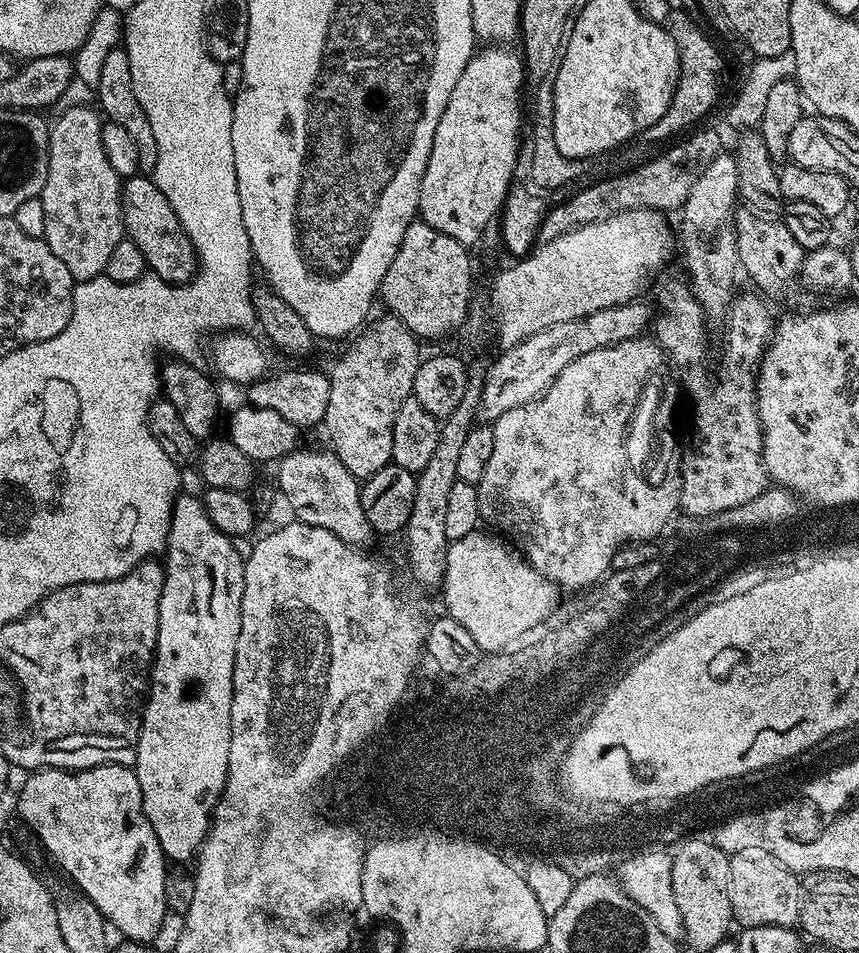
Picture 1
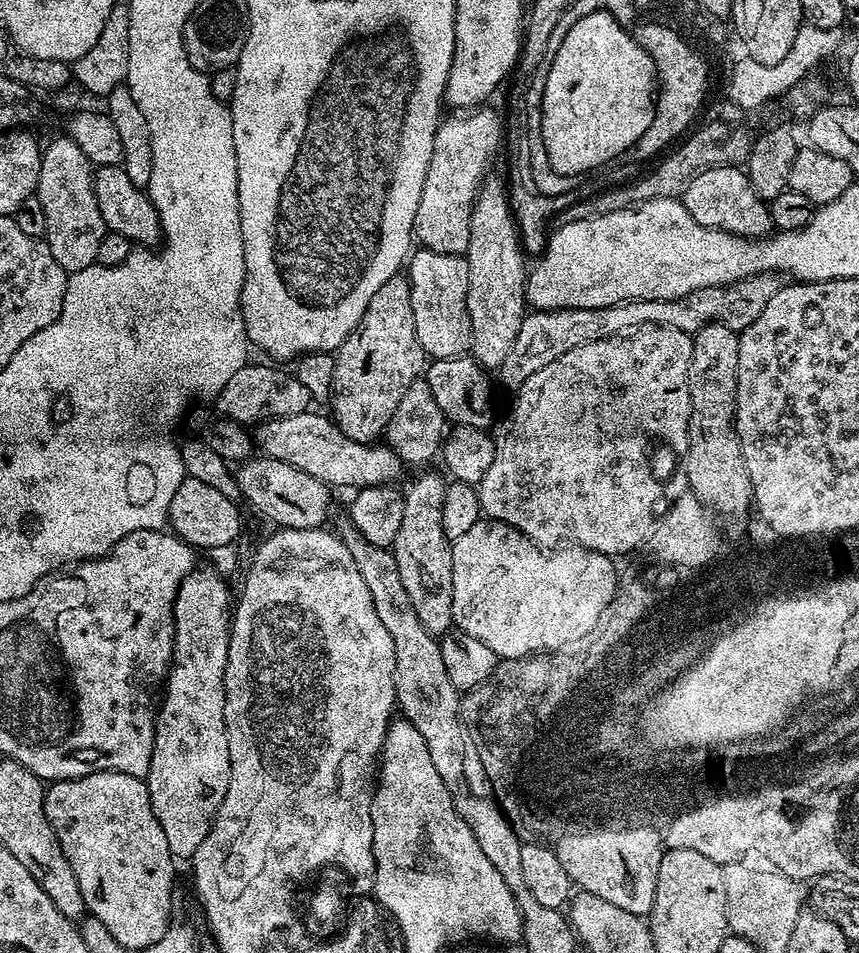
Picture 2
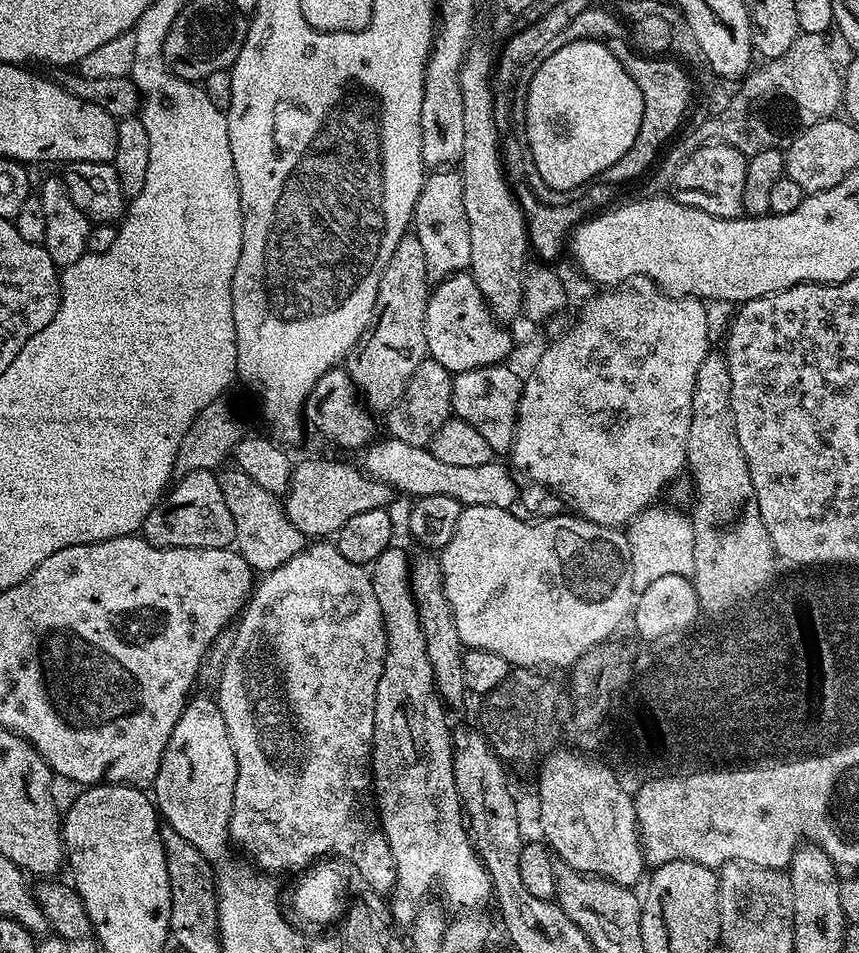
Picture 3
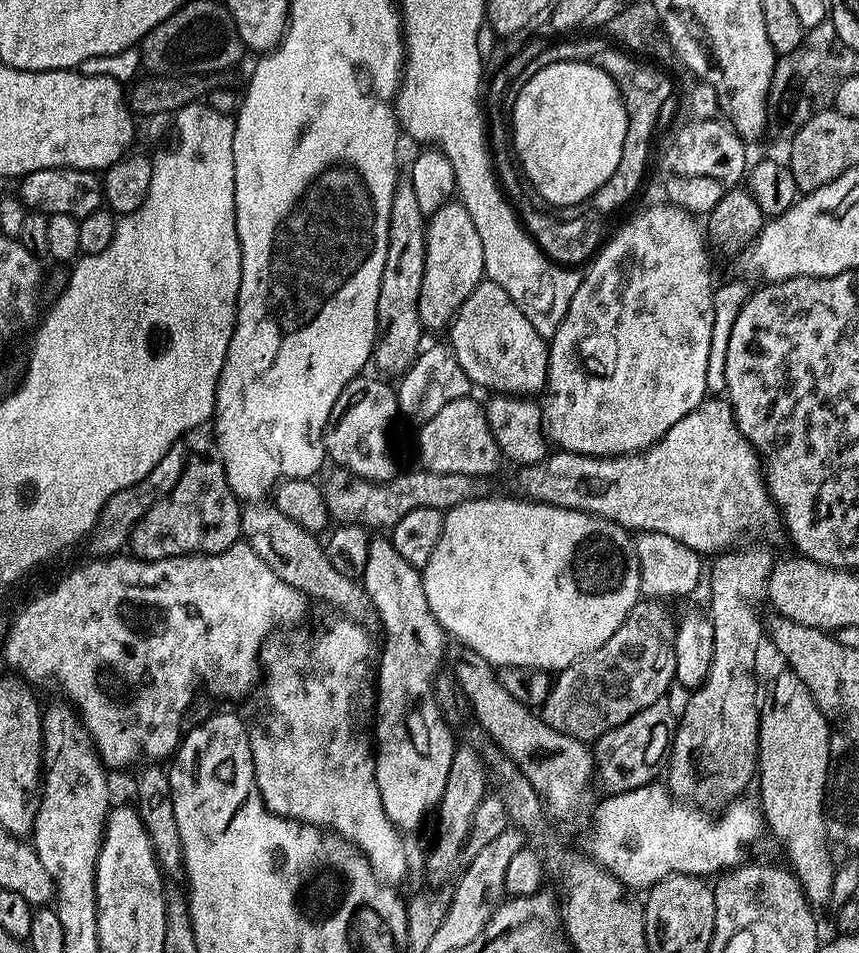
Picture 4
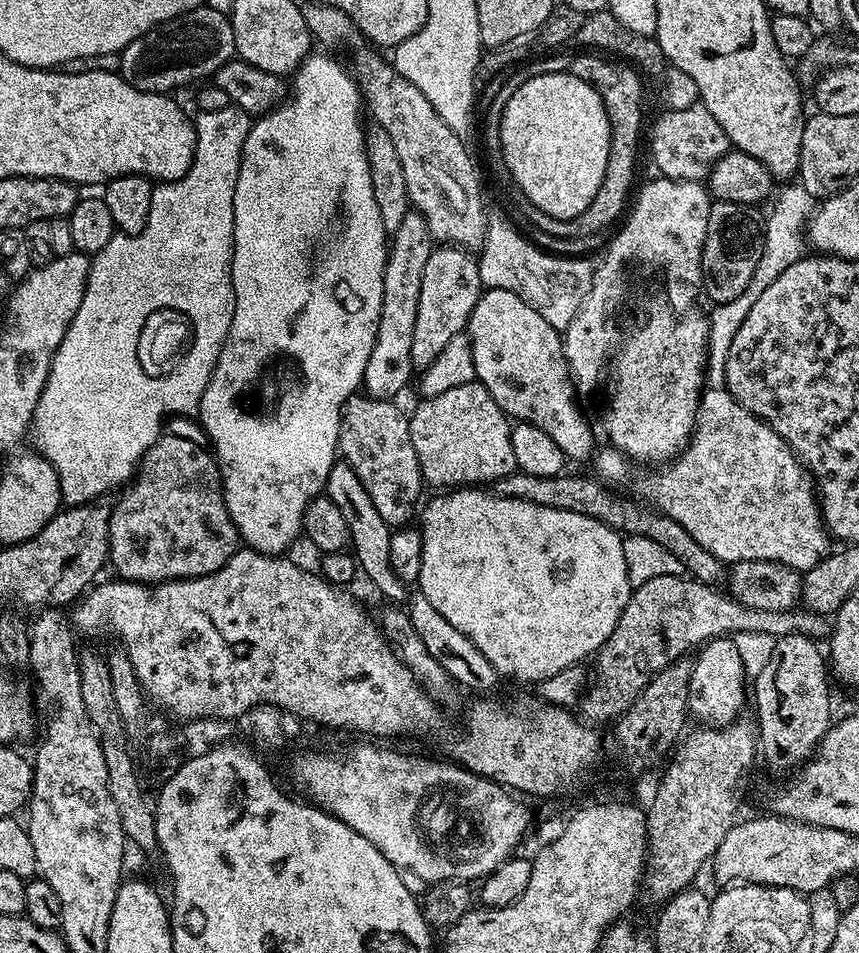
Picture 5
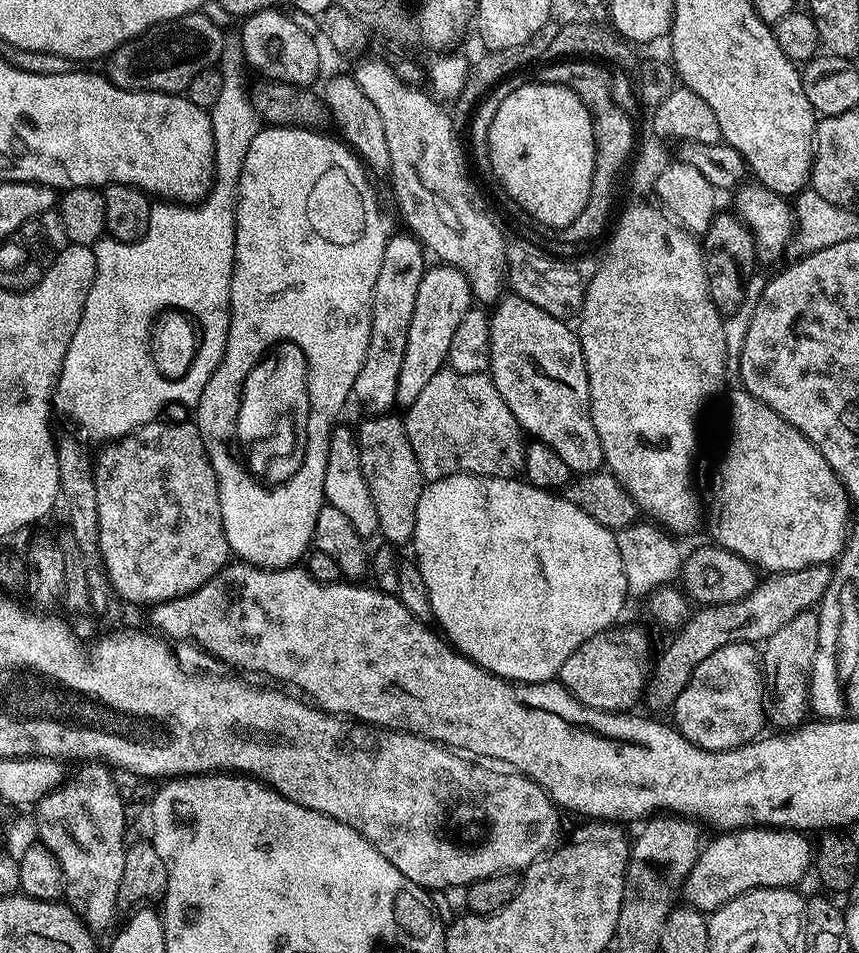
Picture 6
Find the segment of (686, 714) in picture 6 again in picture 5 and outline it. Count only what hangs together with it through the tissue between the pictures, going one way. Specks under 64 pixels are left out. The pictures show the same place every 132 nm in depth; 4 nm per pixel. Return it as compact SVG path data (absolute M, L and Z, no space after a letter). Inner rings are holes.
M735 639L709 640L695 653L690 674L688 710L704 726L723 726L739 717L744 708L744 660Z

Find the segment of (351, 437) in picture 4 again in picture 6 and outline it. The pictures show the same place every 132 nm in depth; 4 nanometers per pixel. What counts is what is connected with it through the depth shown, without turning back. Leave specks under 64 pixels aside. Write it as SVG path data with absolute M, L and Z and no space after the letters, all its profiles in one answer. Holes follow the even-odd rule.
M372 414L355 429L358 454L362 462L362 474L374 498L374 510L378 510L379 535L393 546L407 545L414 534L414 522L418 514L418 498L426 483L418 458L414 458L414 446L406 434L403 419L396 414Z

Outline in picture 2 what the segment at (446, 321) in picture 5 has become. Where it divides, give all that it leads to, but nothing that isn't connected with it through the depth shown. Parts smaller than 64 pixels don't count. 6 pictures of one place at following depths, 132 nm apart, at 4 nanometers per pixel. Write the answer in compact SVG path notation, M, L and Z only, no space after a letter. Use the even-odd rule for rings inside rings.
M481 106L471 110L460 110L455 114L445 115L440 122L440 128L436 132L434 138L434 154L430 158L430 170L426 170L426 182L422 186L422 198L418 198L418 210L416 211L416 227L414 229L414 236L423 247L434 250L438 254L454 254L455 256L464 256L470 246L470 214L474 210L474 202L476 195L480 193L480 186L484 183L486 177L489 175L490 169L488 167L492 164L492 159L496 156L496 151L501 151L502 148L502 116L495 112L489 106Z

